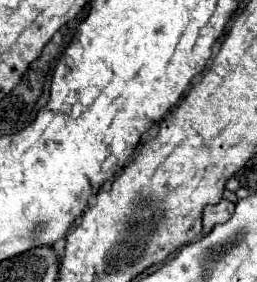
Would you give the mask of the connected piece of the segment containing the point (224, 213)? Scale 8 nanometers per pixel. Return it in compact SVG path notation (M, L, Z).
M222 199L222 201L216 203L216 205L208 205L208 207L204 209L204 215L202 215L204 233L208 233L214 225L228 221L228 217L232 217L232 213L234 213L234 203L232 203L232 201Z

